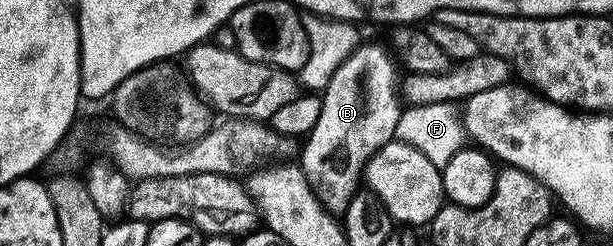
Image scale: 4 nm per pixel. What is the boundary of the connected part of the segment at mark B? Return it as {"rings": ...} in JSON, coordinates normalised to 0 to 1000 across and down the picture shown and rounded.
{"rings":[[[591,175],[558,260],[533,333],[524,390],[525,455],[511,524],[501,545],[504,573],[491,618],[488,679],[504,728],[504,752],[517,789],[517,809],[545,870],[561,866],[586,776],[595,671],[620,602],[648,549],[648,500],[657,451],[656,427],[641,398],[638,374],[638,293],[641,260],[635,228],[615,179]]]}

